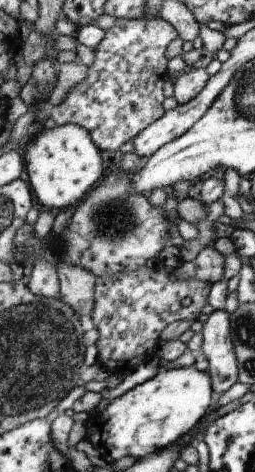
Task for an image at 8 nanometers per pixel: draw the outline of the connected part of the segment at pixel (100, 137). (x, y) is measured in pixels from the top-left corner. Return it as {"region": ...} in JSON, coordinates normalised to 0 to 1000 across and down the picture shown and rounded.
{"region":[[[635,36],[557,44],[467,38],[455,55],[412,64],[408,83],[365,104],[373,123],[349,161],[286,189],[251,218],[192,225],[176,265],[188,271],[314,265],[365,286],[400,320],[478,318],[486,303],[525,297],[655,237],[643,180],[675,159],[651,104],[698,78],[698,59]]]}

